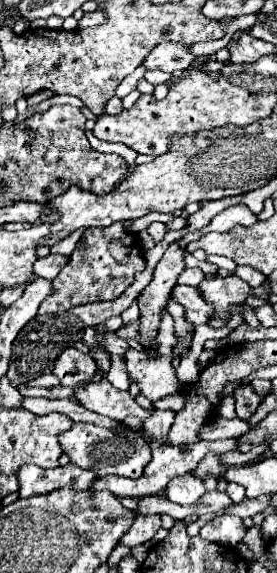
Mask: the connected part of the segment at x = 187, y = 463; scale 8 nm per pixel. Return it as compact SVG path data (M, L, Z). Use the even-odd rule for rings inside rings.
M226 439L226 441L198 441L194 445L158 445L152 449L152 461L144 467L142 477L138 479L126 479L126 477L98 477L98 481L92 483L92 491L110 491L116 497L134 497L134 499L142 499L148 495L156 495L162 489L166 489L166 485L174 479L180 477L184 473L190 473L198 461L206 455L206 453L226 453L226 451L234 451L236 449L236 441L234 439Z

